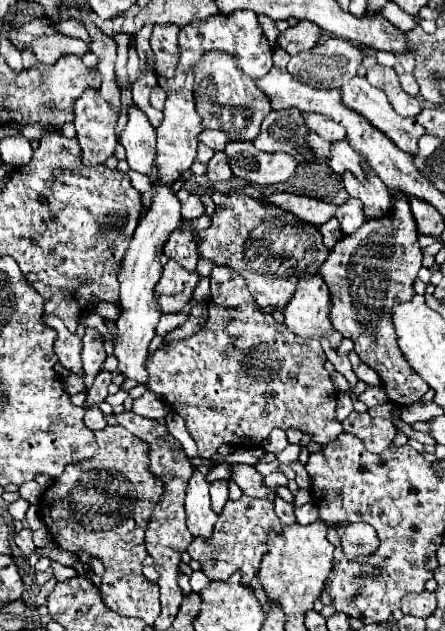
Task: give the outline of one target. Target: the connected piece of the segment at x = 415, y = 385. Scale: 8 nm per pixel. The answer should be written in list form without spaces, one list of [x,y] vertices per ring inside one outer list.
[[[396,192],[396,196],[392,216],[366,220],[354,234],[344,236],[330,250],[320,274],[332,294],[330,318],[334,328],[354,340],[354,352],[380,374],[388,398],[400,406],[408,406],[420,400],[428,384],[420,380],[418,374],[410,370],[410,364],[406,364],[406,358],[402,358],[402,350],[398,350],[398,340],[394,338],[390,310],[416,294],[412,284],[422,266],[422,250],[416,240],[418,230],[408,198],[400,192]]]

